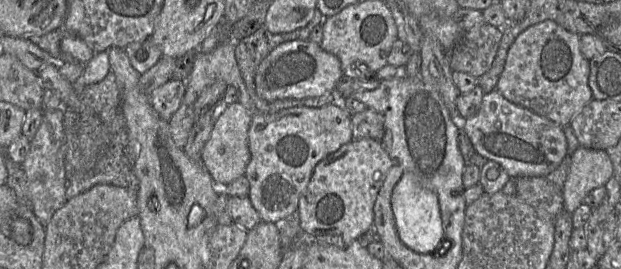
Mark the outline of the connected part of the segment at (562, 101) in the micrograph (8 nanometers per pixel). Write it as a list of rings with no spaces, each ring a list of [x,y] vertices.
[[[552,20],[528,27],[511,44],[496,89],[508,101],[527,108],[561,127],[570,125],[572,118],[593,99],[588,85],[589,60],[580,51],[579,37],[580,35],[564,29]]]

